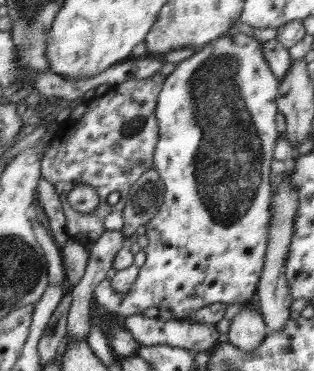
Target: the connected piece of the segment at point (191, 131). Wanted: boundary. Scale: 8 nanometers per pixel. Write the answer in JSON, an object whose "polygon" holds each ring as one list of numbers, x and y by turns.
{"polygon":[[227,32,225,35,218,37,216,40,210,41,208,44,200,46,199,50,188,59,184,59,177,63,177,68,167,76,165,80,165,85,160,90,158,101,155,109,155,116,157,119,157,124,159,127,159,140,156,147,156,155,154,156,154,165,155,168,159,171,158,175,160,179,164,182,165,193,163,198,162,206,159,209,157,215,146,224,146,236,148,236,148,247,144,249,144,253,146,255,145,263,142,268,139,269,139,274,137,278,134,280,134,283,131,285,130,289,127,292,116,292,113,286,110,283,110,279,103,279,94,290,94,301,96,303,96,307,104,307,107,311,110,311,114,314,120,314,124,316,133,316,136,314,142,314,149,307,162,307,162,309,168,309,176,320,183,320,186,317,190,317,192,313,196,313,198,309,202,309,202,307,206,307,206,305,210,305,210,303,226,303,229,305,234,305,234,303,245,303,246,299,251,299,252,295,254,295,254,289,256,289,256,283,258,283,258,279,260,277,260,271,262,270,262,263,264,263,264,253,266,253,266,243,268,241,268,221,270,221,270,197,272,196,272,187,270,187,270,163,272,163,272,151,274,151,274,145,276,145,276,139,278,139,278,130,276,129,276,115,278,115,278,111,276,111,276,89,280,89,278,87,278,77,274,77,273,70,270,69,269,62,265,60,264,53,262,53,261,45,262,41,258,41,256,37,252,37,249,33,229,33]]}

